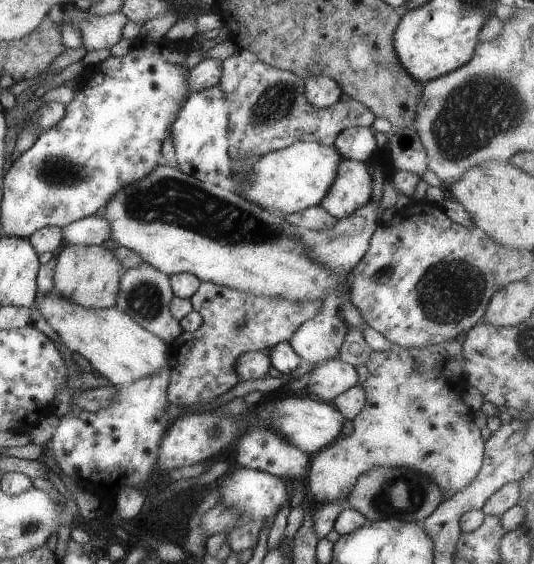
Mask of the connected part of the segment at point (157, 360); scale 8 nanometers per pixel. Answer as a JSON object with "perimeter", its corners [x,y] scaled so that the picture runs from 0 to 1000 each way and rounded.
{"perimeter":[[[97,518],[66,520],[62,543],[86,574],[110,596],[114,610],[131,624],[152,628],[202,679],[223,686],[290,661],[313,649],[315,621],[292,594],[262,582],[238,557],[215,543],[182,548],[157,546],[122,534]]]}

